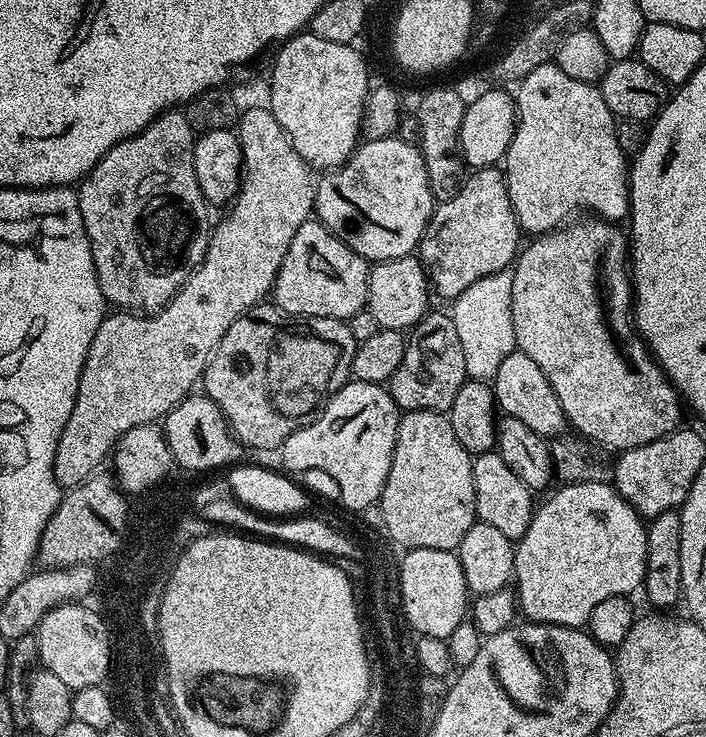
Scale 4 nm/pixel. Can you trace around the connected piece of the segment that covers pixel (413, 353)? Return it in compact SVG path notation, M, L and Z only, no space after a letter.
M432 310L407 333L402 362L398 362L398 370L394 370L386 387L392 393L396 407L404 412L430 410L447 413L454 402L454 394L458 394L467 379L466 358L451 315L447 311Z

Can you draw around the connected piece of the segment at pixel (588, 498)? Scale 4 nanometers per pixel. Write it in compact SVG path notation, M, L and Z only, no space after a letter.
M591 478L565 483L544 505L532 513L532 521L521 540L515 541L514 591L518 608L529 621L583 629L598 602L628 596L639 589L646 574L645 521L611 483Z

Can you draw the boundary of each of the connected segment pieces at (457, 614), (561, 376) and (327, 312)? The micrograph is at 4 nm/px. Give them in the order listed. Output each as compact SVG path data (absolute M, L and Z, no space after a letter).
M414 548L403 553L399 561L399 603L404 606L407 627L420 636L447 640L454 629L466 619L470 593L462 574L460 557L455 551Z
M588 218L585 224L576 224L573 228L569 226L561 227L555 232L546 232L537 235L535 238L521 247L515 261L512 273L512 317L514 318L514 338L519 351L526 354L526 358L534 358L546 374L546 382L554 386L554 394L558 394L558 402L564 411L564 419L569 425L572 424L581 432L585 441L593 440L596 444L601 444L604 448L616 448L617 453L624 452L628 448L637 448L646 446L646 442L654 442L663 436L669 436L670 433L681 427L680 408L682 401L680 393L676 391L675 386L668 380L668 376L661 370L659 364L647 362L648 364L628 364L626 357L620 353L620 348L627 344L637 343L638 336L634 328L634 297L632 294L632 285L630 283L630 240L620 229L621 225L616 222L609 222L603 218Z
M310 218L306 222L302 222L302 226L298 226L298 234L294 234L294 239L290 242L290 250L286 250L286 258L282 258L282 266L276 275L276 282L272 285L271 295L276 296L274 299L275 307L279 308L285 316L317 316L318 318L334 318L335 320L343 320L345 322L352 319L354 314L365 311L368 303L368 270L370 264L363 256L359 256L354 250L350 250L350 246L346 246L346 242L339 240L332 231L315 218Z

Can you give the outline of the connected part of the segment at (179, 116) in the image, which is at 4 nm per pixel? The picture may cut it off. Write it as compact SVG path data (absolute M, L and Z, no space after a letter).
M180 110L161 112L148 123L137 135L118 142L112 149L98 161L91 172L79 181L78 195L80 209L82 210L82 222L86 226L86 234L90 238L90 250L94 254L94 270L98 278L98 286L102 286L102 294L109 305L120 310L127 310L137 314L151 314L165 308L172 300L173 294L185 284L190 274L202 262L202 258L208 249L208 238L214 227L213 221L208 221L210 205L204 199L202 190L198 186L198 178L194 170L194 150L196 149L197 137L192 131L187 115Z

